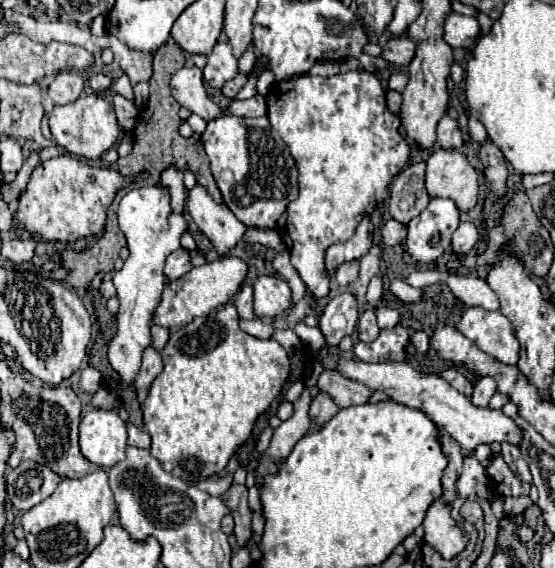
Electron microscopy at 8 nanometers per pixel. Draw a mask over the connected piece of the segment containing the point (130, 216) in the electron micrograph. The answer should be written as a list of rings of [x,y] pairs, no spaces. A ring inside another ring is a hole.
[[[162,186],[134,188],[118,206],[118,224],[128,240],[130,256],[124,268],[114,274],[114,286],[120,300],[118,332],[108,346],[110,366],[122,376],[126,384],[132,384],[138,370],[144,348],[150,344],[150,320],[162,298],[164,288],[164,262],[166,256],[180,248],[180,236],[188,230],[188,222],[182,214],[172,214],[168,192]],[[172,216],[172,224],[170,224]]]

